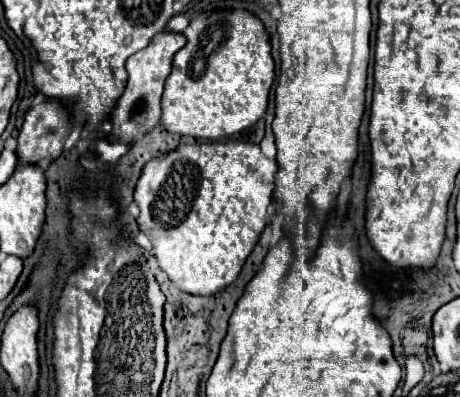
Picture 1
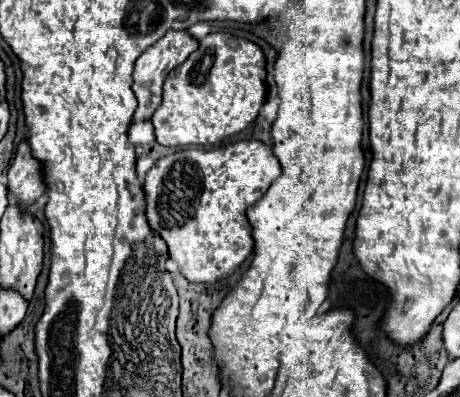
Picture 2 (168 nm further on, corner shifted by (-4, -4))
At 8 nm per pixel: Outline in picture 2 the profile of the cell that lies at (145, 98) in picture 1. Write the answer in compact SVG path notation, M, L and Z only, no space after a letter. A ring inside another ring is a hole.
M172 30L166 32L156 44L152 44L136 62L136 70L134 70L134 86L136 86L136 98L138 98L138 110L134 114L134 122L140 120L150 120L154 110L160 106L162 102L162 82L168 76L170 70L174 70L178 64L182 64L186 60L188 54L192 54L198 48L198 40L194 36L190 36L186 30Z

